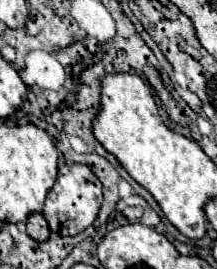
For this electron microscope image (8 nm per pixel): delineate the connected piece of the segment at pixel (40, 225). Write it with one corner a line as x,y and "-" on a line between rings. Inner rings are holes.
35,213
35,215
29,217
29,221
27,221
27,233
35,241
47,241
49,239
51,231
49,231
49,225
47,225
47,221
45,221
45,217
41,213

